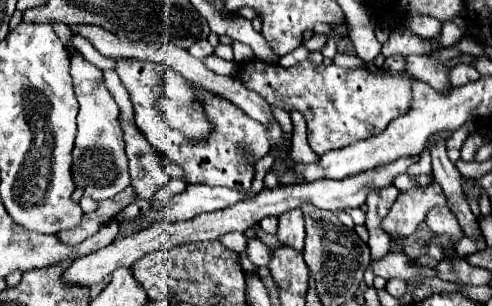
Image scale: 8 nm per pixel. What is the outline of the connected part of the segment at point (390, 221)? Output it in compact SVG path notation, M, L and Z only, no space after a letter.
M431 183L427 187L413 187L407 193L399 193L389 215L383 219L383 229L387 233L395 233L401 237L411 235L419 223L425 221L425 215L433 207L447 207L445 193L439 183Z

